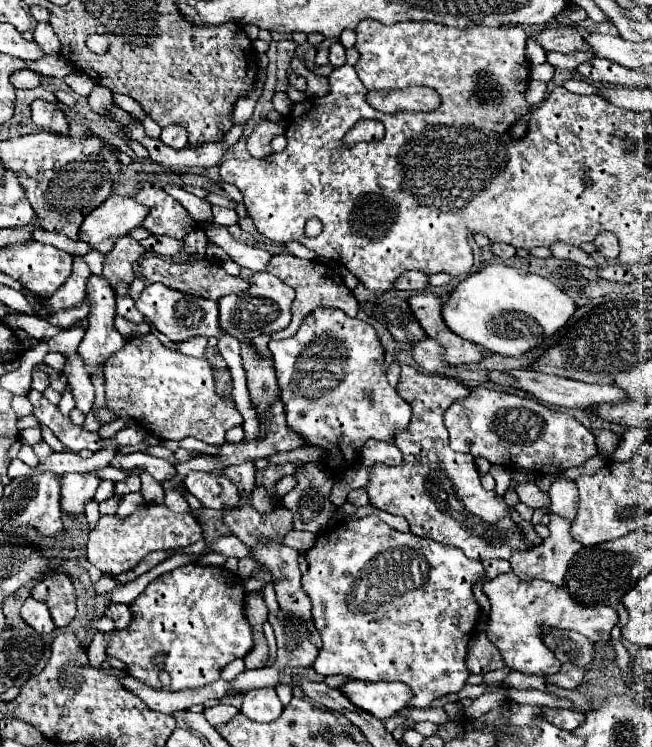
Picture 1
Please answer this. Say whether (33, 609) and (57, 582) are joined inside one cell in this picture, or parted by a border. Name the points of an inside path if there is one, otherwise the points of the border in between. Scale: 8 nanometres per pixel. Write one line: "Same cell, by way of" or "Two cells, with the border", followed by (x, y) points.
Two cells, with the border (31, 597), (47, 605), (47, 608), (50, 610), (51, 613), (51, 618), (55, 623), (56, 629)

